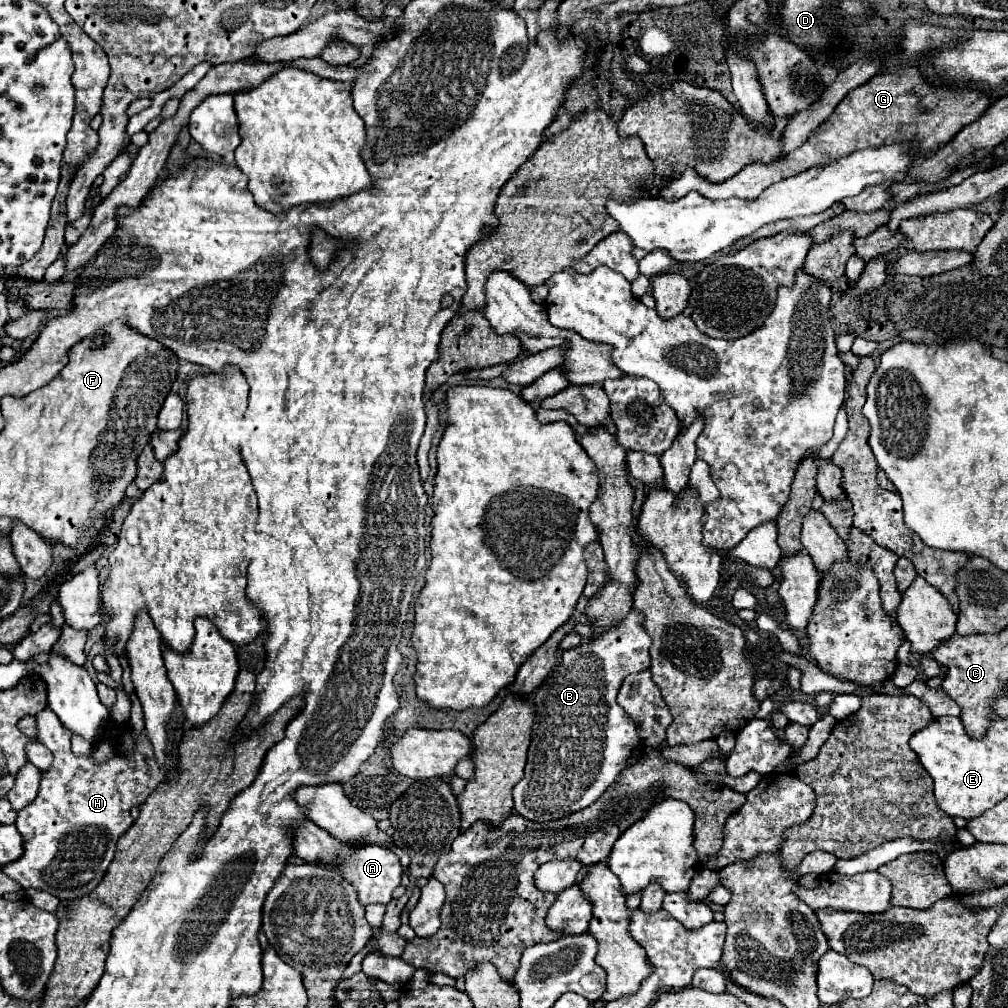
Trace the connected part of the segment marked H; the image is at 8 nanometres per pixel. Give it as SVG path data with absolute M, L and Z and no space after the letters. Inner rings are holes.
M48 707L36 715L36 739L52 751L54 761L52 761L50 769L42 773L38 797L32 803L28 803L24 809L20 809L18 817L16 817L16 829L24 839L24 853L20 859L16 859L8 865L2 865L2 873L16 879L24 889L42 889L42 891L54 893L54 897L58 897L58 899L78 899L78 897L84 897L86 893L90 893L102 881L102 877L114 857L116 841L132 825L130 809L140 807L146 801L146 797L164 781L166 769L156 763L152 743L146 737L146 731L142 731L140 735L132 733L132 737L134 737L132 757L128 757L124 751L120 751L122 731L130 731L130 727L120 723L114 727L114 731L116 731L114 755L106 763L96 763L90 755L76 757L72 753L72 749L70 749L72 733L60 723L60 719Z

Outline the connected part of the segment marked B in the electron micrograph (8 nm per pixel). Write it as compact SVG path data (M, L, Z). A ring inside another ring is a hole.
M632 609L632 611L626 615L626 619L622 619L622 621L618 623L618 627L612 627L612 629L602 631L600 637L596 637L596 639L588 639L588 645L584 645L584 641L582 641L578 647L564 651L560 665L556 665L556 667L552 669L552 673L544 679L544 683L534 691L532 701L534 701L534 717L536 717L536 721L534 721L534 725L532 725L532 741L530 741L530 749L528 749L526 773L524 773L522 781L514 787L514 813L522 815L524 819L530 819L530 821L556 821L556 819L562 819L562 817L566 817L566 815L572 815L572 813L576 813L576 811L588 807L590 803L594 803L594 801L616 781L616 777L622 773L622 769L634 765L634 763L638 761L638 757L643 756L644 744L640 735L638 735L638 731L636 731L636 723L634 723L634 721L620 709L620 705L616 703L616 695L618 695L618 689L620 689L624 677L630 675L630 673L638 673L638 671L644 671L644 669L650 667L650 653L648 653L648 649L650 649L650 635L648 635L646 629L642 627L642 621L644 621L644 615L642 615L640 611Z

